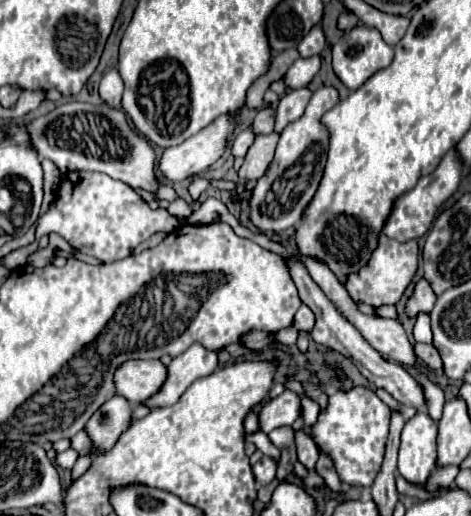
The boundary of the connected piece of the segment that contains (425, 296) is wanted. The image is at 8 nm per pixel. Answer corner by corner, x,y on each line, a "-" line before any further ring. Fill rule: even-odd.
421,280
413,290
413,298
407,302
407,314
417,316
419,312
431,312
435,302
437,302
437,296
433,288
429,286
427,280

